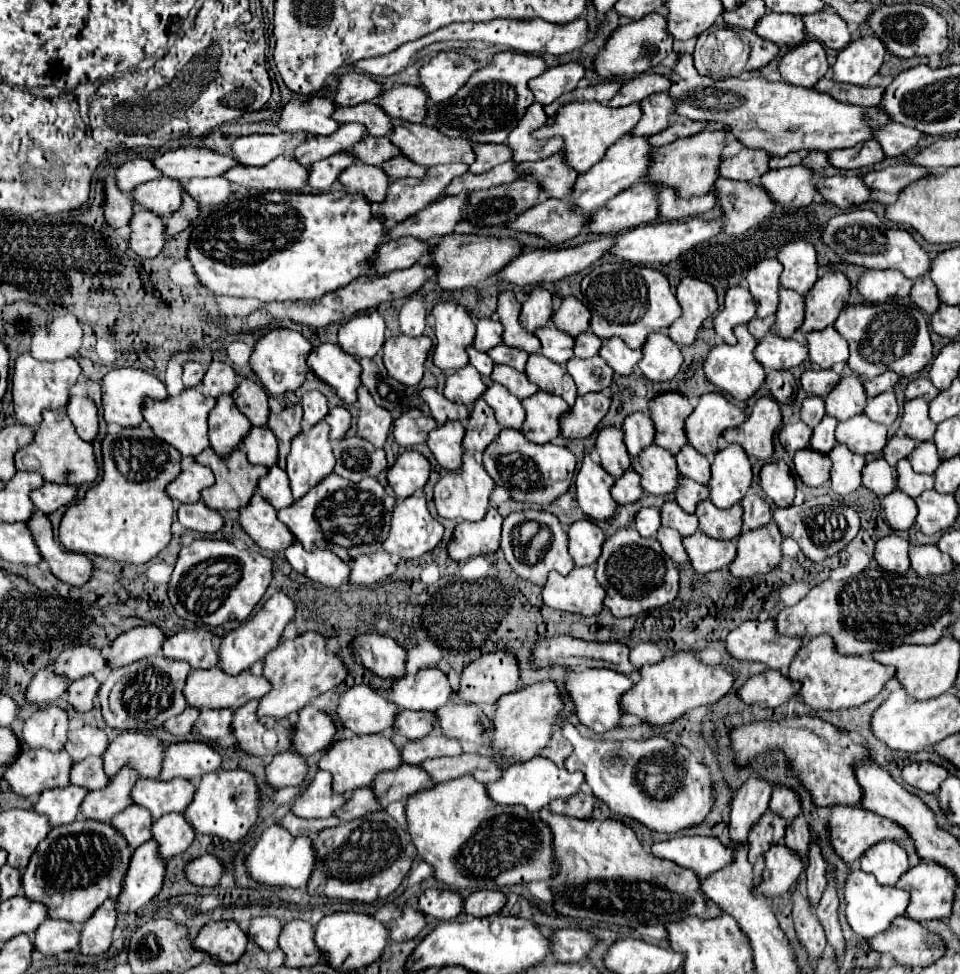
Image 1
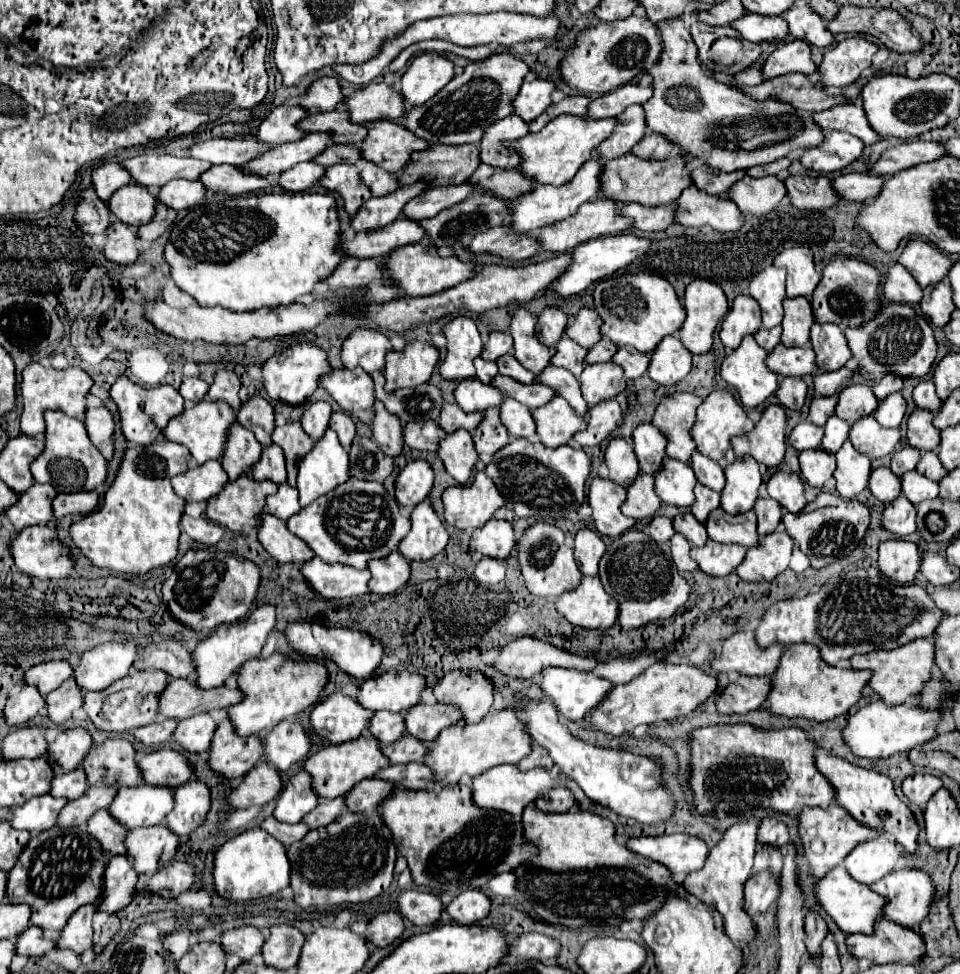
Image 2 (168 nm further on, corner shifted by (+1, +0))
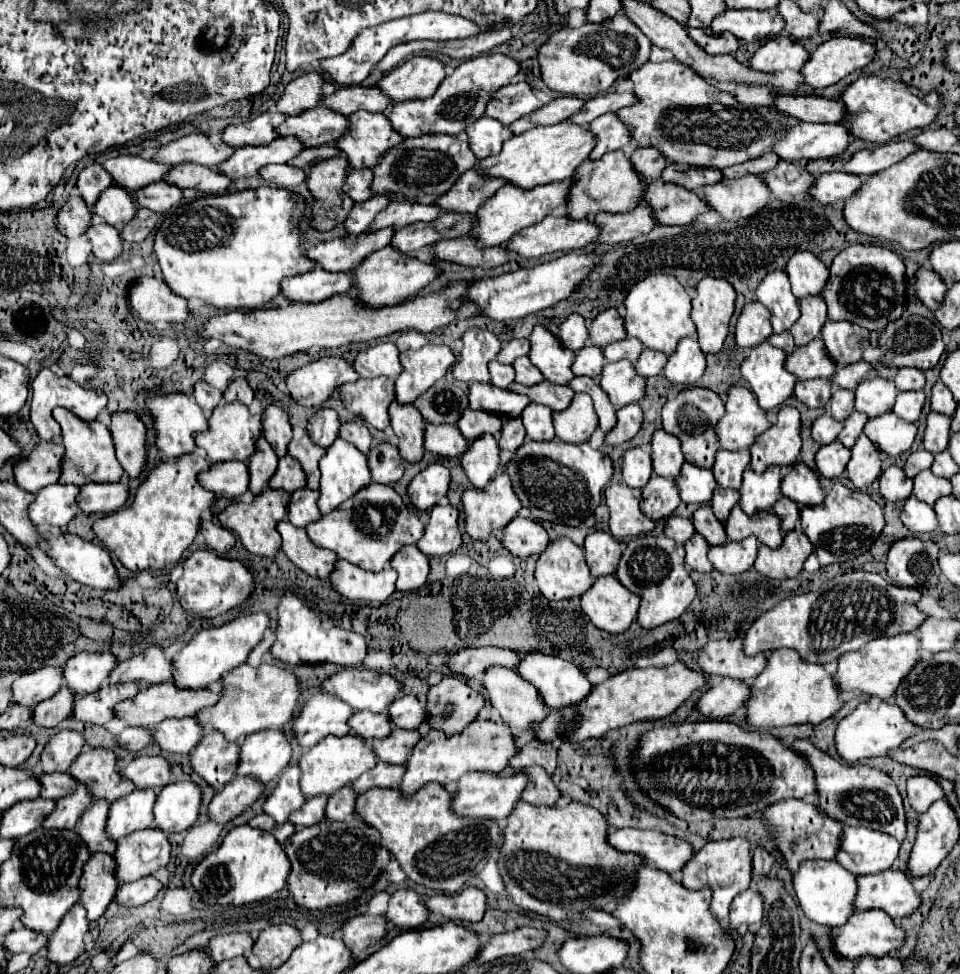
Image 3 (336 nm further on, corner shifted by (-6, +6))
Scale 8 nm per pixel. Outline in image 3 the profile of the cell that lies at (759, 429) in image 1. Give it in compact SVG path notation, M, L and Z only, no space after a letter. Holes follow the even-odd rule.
M782 407L778 421L750 447L752 469L764 473L770 465L792 465L800 449L800 413L796 407Z

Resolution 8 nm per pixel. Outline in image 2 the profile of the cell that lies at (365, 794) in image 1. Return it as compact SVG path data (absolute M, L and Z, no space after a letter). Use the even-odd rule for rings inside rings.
M339 797L339 799L321 799L319 807L315 807L315 811L311 811L311 815L307 815L307 819L303 819L303 821L309 823L311 829L325 827L329 823L335 823L345 811L347 811L345 797Z

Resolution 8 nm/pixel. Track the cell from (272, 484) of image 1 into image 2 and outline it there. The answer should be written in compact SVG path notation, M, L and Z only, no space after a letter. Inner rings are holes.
M281 483L275 495L267 497L267 511L279 519L289 519L295 511L299 511L299 501L297 501L297 489L291 487L289 483Z

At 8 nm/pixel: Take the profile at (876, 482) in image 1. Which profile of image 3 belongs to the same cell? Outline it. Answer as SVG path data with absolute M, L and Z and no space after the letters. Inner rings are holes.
M888 467L880 477L880 493L892 503L906 501L912 495L912 479L908 479L900 467Z

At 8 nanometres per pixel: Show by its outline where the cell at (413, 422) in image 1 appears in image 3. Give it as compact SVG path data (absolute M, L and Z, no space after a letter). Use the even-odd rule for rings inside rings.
M428 425L424 447L440 457L460 457L466 453L468 441L462 437L456 425Z

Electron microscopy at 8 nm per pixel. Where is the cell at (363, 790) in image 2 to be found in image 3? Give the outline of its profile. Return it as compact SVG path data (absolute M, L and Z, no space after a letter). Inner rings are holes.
M342 787L338 793L332 793L326 803L326 819L330 821L344 821L348 815L354 813L354 797L358 793L352 787Z

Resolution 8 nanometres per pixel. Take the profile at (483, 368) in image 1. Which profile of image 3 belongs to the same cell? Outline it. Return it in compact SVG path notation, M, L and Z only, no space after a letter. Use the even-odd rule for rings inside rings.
M498 361L490 363L490 375L492 375L492 385L500 389L508 389L508 385L514 381L514 367L512 365L502 365Z

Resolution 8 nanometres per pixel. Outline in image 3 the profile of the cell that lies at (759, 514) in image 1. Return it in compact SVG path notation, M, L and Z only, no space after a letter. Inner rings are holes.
M782 497L778 501L778 505L774 505L774 513L778 513L778 517L782 517L782 529L786 533L796 529L796 525L800 523L800 507L798 507L798 503L790 501L788 497Z

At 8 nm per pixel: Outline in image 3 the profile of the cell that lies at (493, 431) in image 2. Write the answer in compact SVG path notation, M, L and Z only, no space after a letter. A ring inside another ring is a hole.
M508 419L504 429L502 429L502 435L498 439L500 443L500 449L508 449L508 451L516 451L526 439L526 431L524 431L524 425L520 419Z

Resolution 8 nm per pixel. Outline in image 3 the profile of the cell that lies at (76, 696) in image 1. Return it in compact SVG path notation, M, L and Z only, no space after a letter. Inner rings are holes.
M62 685L60 691L54 697L42 701L42 705L36 705L32 709L32 721L38 727L52 729L60 721L64 721L64 719L70 717L72 707L74 707L74 695Z

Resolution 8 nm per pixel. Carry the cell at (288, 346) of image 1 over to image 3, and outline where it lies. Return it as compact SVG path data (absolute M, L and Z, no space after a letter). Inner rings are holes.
M334 357L318 359L288 375L286 385L292 399L302 407L320 407L344 383L358 381L358 373L344 361Z

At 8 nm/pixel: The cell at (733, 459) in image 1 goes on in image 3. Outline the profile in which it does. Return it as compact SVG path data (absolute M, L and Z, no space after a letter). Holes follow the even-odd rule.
M770 467L764 475L746 469L744 481L740 487L740 507L746 515L754 515L758 511L772 509L774 503L782 497L780 493L780 467Z

